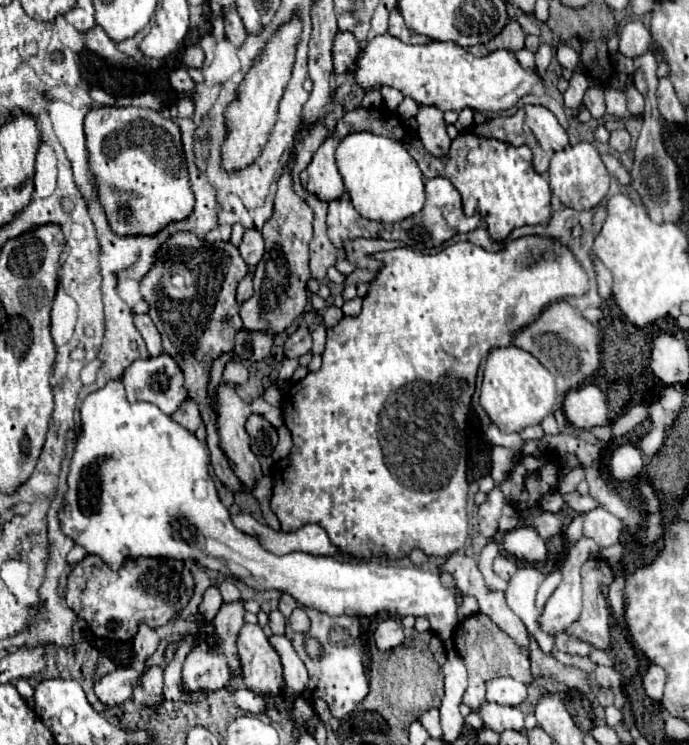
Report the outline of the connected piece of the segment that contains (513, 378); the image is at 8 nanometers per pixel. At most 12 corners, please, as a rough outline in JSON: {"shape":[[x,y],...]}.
{"shape":[[494,348],[480,404],[502,432],[550,414],[554,376],[530,352]]}

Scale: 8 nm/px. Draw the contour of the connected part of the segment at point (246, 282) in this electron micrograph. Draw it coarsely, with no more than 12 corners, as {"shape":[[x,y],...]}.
{"shape":[[252,274],[238,284],[236,302],[244,304],[252,296]]}

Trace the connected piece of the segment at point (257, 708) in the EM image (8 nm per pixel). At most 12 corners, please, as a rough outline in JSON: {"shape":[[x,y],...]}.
{"shape":[[250,690],[234,692],[236,706],[250,714],[270,710],[268,702]]}

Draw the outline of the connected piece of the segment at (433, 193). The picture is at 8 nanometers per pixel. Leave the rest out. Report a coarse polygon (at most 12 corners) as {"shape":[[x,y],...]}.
{"shape":[[442,176],[426,180],[426,204],[414,220],[436,244],[470,232],[458,190]]}

